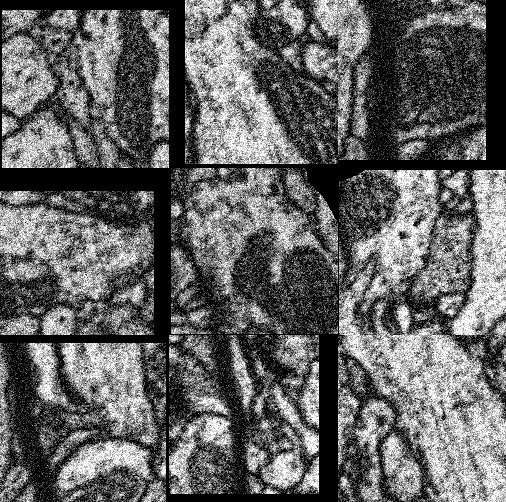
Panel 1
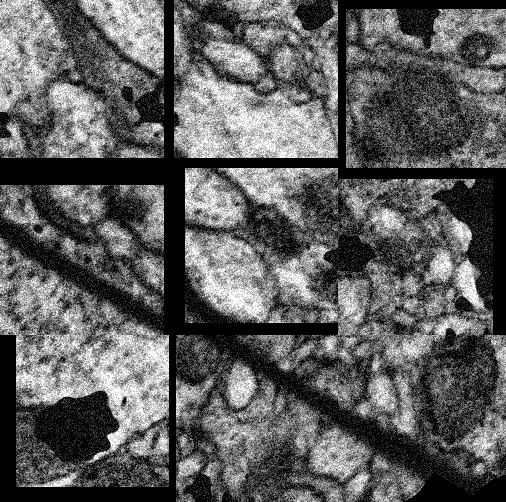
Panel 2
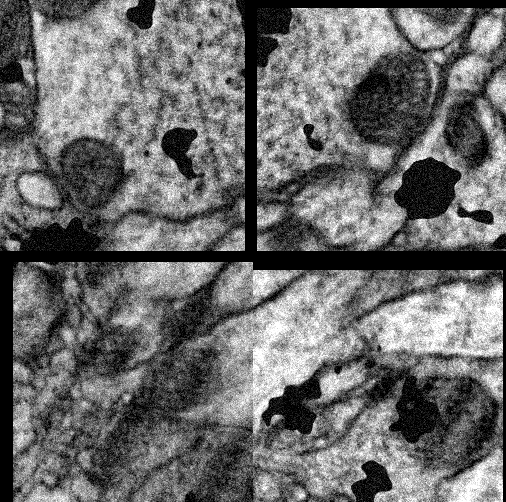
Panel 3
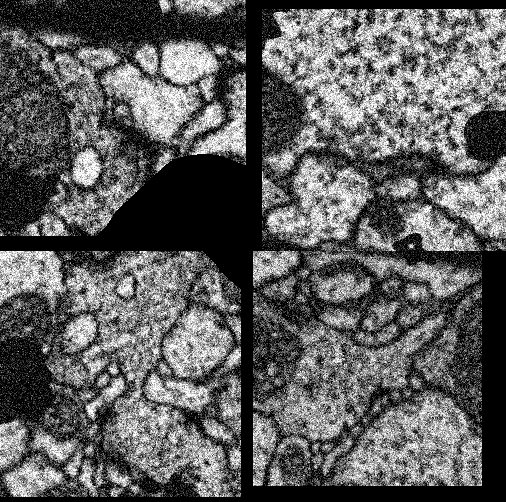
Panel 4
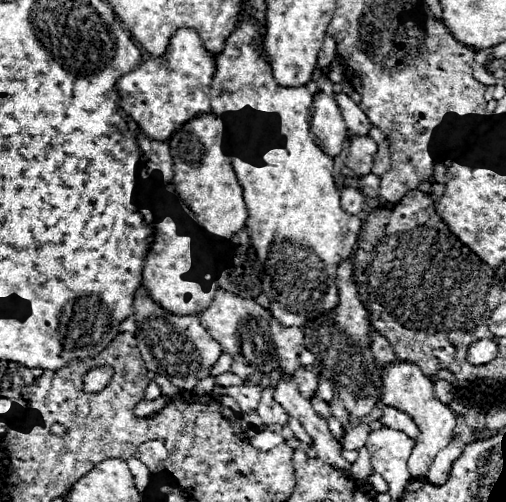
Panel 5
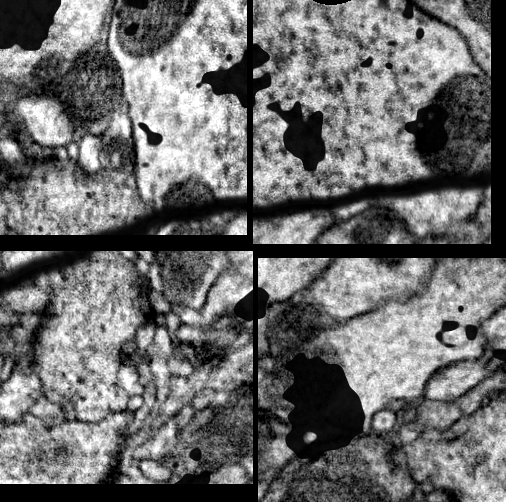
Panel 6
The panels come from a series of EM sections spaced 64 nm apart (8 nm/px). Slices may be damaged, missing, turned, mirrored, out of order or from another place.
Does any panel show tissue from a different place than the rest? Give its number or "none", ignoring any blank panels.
1

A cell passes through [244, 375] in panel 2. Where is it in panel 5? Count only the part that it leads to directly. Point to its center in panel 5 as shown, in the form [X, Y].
[95, 380]

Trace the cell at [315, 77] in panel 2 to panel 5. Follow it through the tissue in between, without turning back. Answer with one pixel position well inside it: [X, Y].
[370, 183]

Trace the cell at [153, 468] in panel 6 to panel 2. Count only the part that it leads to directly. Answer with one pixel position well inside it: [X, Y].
[434, 305]

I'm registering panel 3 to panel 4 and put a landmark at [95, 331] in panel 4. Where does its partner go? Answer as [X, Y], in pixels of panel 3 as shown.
[24, 192]

